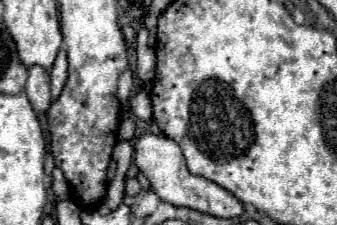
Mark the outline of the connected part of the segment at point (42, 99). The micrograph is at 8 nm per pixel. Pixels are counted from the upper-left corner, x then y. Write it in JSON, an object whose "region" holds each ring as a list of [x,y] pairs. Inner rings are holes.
{"region":[[[34,64],[30,68],[30,76],[26,80],[26,96],[36,112],[44,112],[50,106],[50,84],[48,84],[48,72]]]}

